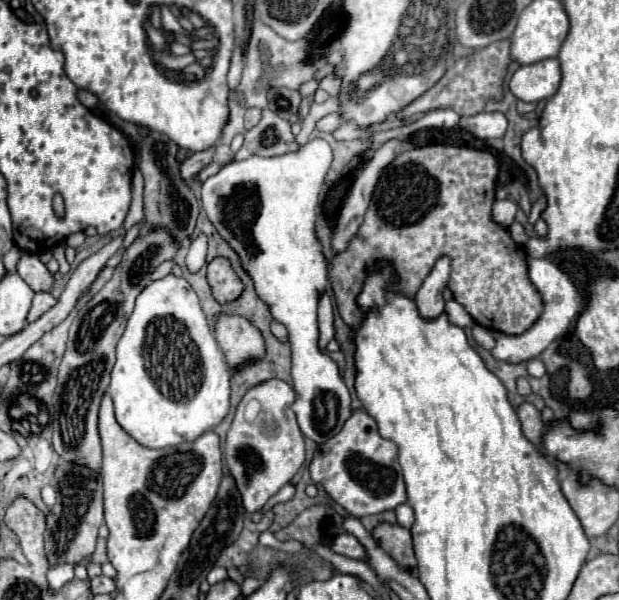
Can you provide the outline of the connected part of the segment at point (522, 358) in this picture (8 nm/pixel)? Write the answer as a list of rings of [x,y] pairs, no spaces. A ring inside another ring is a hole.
[[[528,258],[528,266],[530,266],[530,278],[544,298],[544,314],[524,334],[520,334],[520,336],[498,336],[496,338],[496,346],[490,350],[490,354],[496,360],[508,362],[508,364],[526,362],[526,360],[540,356],[540,352],[546,350],[550,346],[550,342],[554,342],[556,338],[566,334],[566,330],[572,326],[572,322],[576,320],[576,316],[580,314],[580,310],[584,306],[584,298],[580,296],[580,292],[576,290],[576,286],[568,278],[568,274],[564,274],[554,262],[550,262],[548,258],[540,258],[540,260]]]

